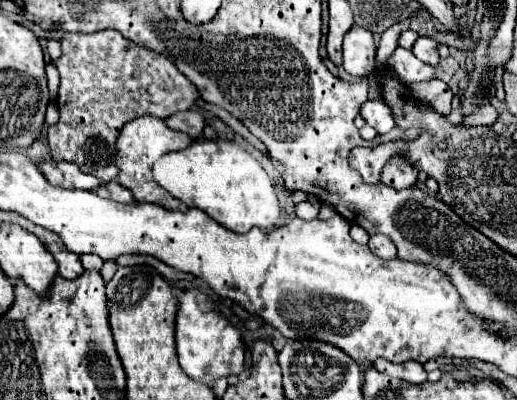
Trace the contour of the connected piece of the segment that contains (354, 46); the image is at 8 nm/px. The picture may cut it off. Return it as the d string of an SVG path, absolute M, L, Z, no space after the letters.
M353 25L347 31L343 39L343 67L355 77L375 71L375 39L369 27Z

